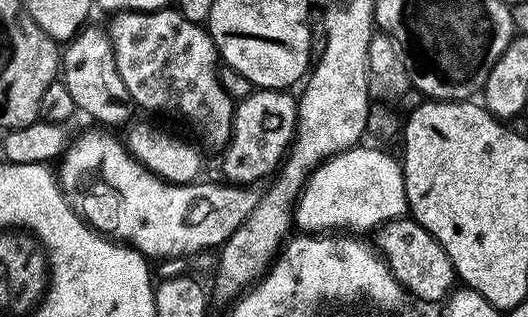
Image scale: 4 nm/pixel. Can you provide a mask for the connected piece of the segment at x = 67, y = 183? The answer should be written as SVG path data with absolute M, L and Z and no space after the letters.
M86 134L77 142L75 139L68 147L62 165L64 167L58 170L62 189L76 213L86 216L86 221L93 230L139 250L149 260L176 258L182 254L178 244L190 237L185 230L180 229L180 214L184 210L183 185L165 182L157 177L137 162L121 141L119 143L102 134Z

